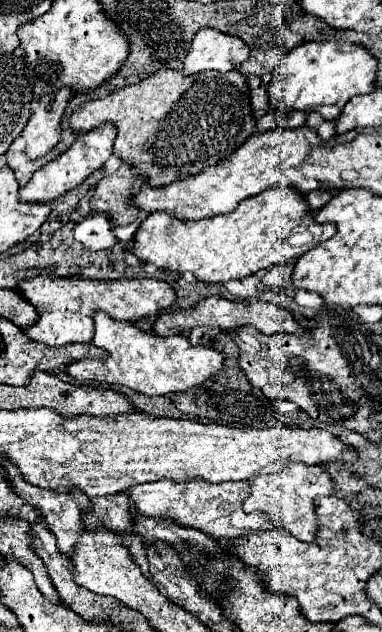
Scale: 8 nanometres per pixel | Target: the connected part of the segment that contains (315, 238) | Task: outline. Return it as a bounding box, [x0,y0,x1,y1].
[132,184,336,282]

